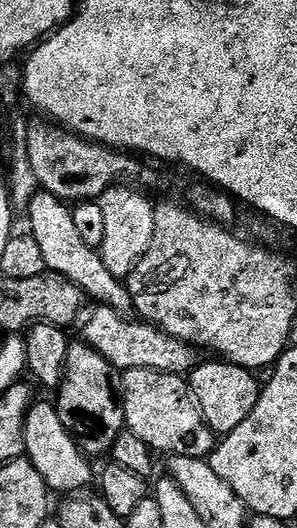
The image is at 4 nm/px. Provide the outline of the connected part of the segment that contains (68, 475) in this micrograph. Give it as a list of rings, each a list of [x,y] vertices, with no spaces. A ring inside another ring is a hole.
[[[36,400],[32,404],[29,415],[25,419],[25,447],[27,448],[26,457],[33,463],[33,467],[37,467],[41,479],[45,479],[48,490],[54,491],[56,494],[58,494],[57,492],[63,493],[59,495],[75,495],[86,490],[83,488],[90,481],[92,484],[92,462],[87,454],[81,452],[77,447],[77,443],[61,423],[54,404],[50,400]]]

